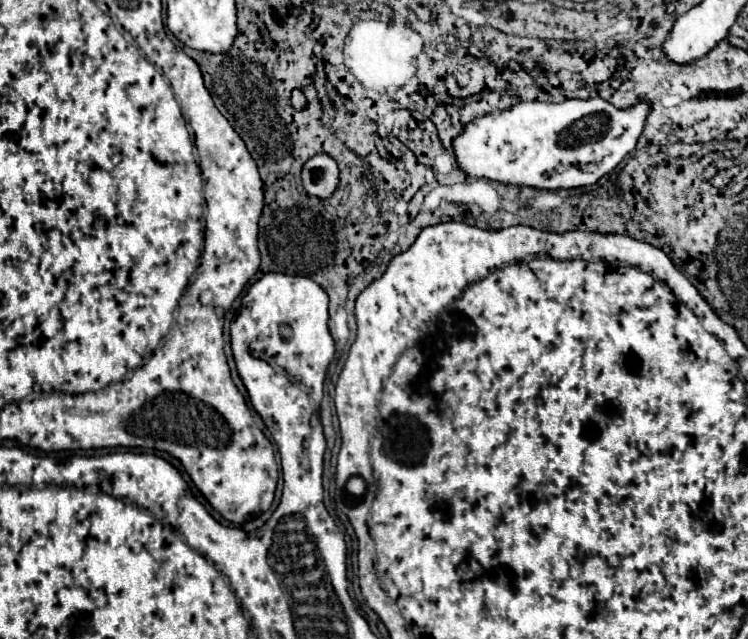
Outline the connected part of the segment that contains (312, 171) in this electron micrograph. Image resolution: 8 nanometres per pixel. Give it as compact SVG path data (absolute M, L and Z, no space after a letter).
M315 155L303 167L303 185L309 195L327 199L333 195L339 181L339 167L329 155Z

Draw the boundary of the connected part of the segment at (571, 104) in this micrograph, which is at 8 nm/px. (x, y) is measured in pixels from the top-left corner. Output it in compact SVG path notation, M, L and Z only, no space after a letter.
M567 99L563 103L519 103L499 113L483 115L481 119L465 125L463 133L455 137L455 157L459 167L471 177L501 181L507 185L529 185L537 189L569 189L597 183L603 175L611 173L633 149L651 113L651 103L639 99L627 109L615 109L605 99Z

